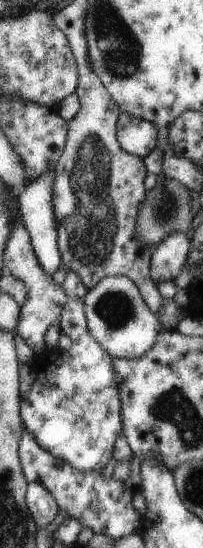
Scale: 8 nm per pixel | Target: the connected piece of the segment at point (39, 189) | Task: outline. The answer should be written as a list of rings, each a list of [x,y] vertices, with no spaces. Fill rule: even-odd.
[[[45,169],[41,177],[31,181],[29,185],[16,192],[17,204],[21,221],[29,233],[30,243],[39,263],[39,267],[51,277],[57,269],[62,267],[59,249],[56,245],[55,219],[51,197],[51,187],[53,186],[54,169]]]

